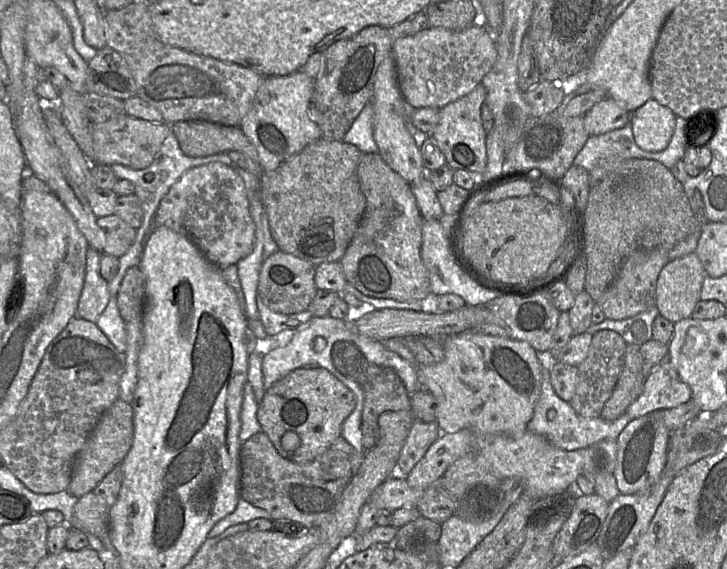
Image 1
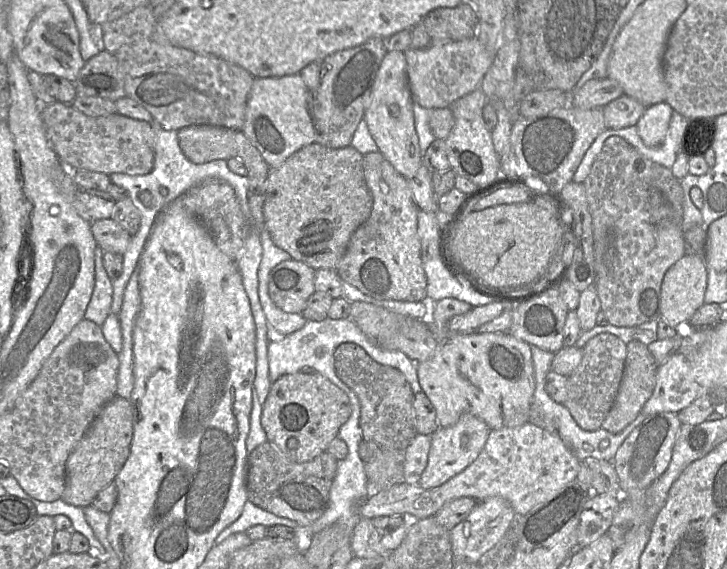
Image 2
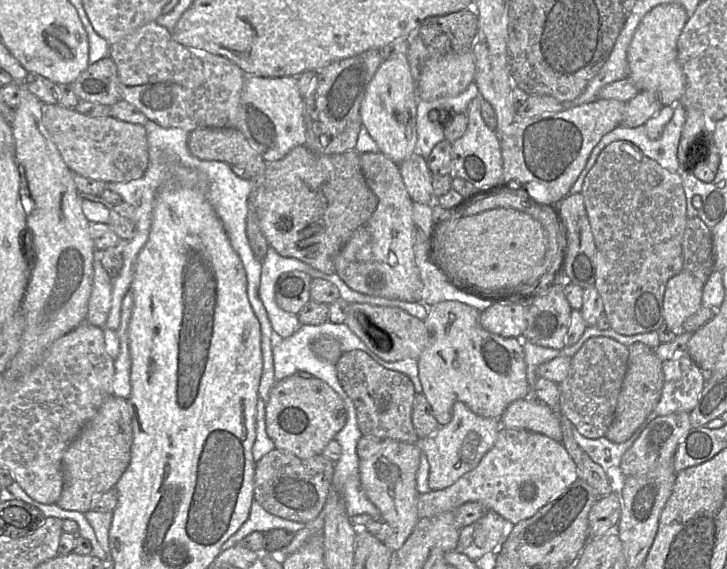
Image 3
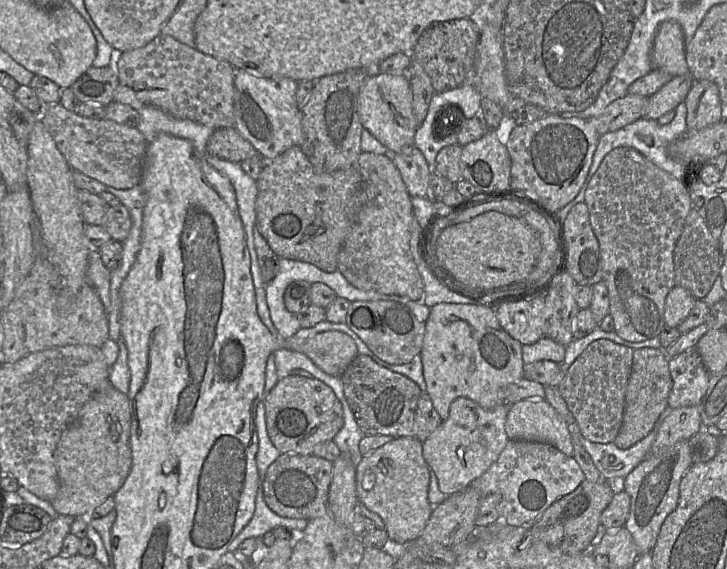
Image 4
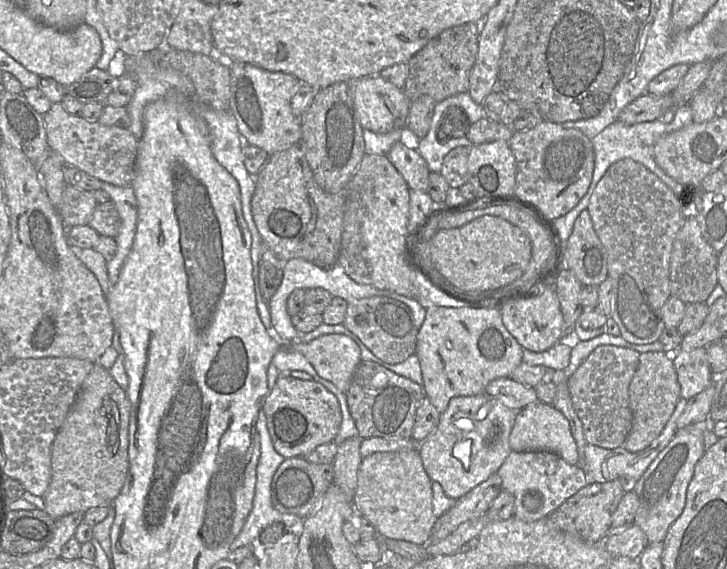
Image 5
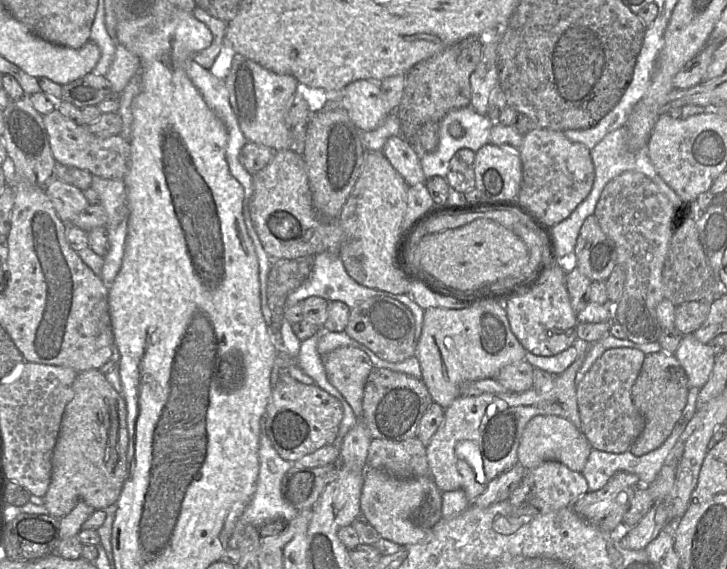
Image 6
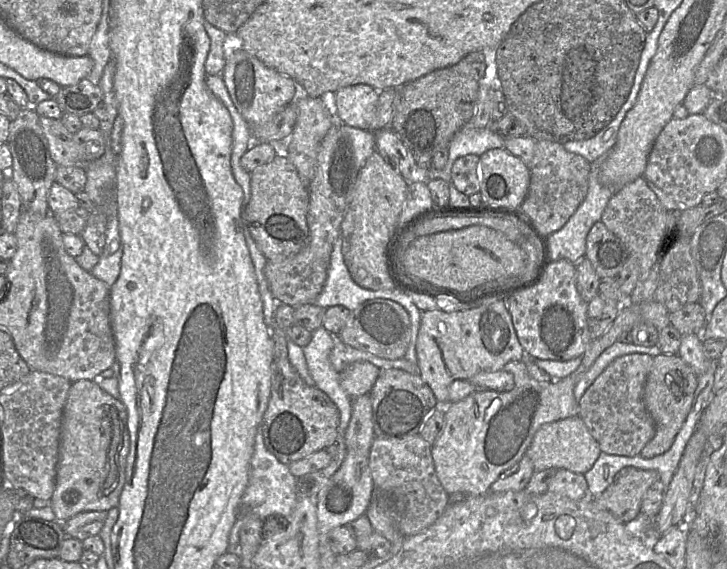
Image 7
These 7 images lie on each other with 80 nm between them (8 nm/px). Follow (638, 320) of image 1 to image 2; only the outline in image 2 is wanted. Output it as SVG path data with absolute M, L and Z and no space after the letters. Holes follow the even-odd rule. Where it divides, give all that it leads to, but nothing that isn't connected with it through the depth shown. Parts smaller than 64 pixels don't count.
M649 321L633 327L617 327L611 324L605 326L595 325L592 329L581 332L576 343L581 344L581 349L583 349L592 337L601 333L611 333L620 338L625 344L632 340L638 340L645 345L649 345L658 339L657 323L658 321Z

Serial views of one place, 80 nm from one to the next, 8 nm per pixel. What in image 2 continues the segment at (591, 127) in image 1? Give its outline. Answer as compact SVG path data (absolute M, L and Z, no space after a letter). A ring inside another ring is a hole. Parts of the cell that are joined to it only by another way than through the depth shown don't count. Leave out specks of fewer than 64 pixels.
M622 95L602 109L606 128L622 129L636 125L646 107L637 100Z

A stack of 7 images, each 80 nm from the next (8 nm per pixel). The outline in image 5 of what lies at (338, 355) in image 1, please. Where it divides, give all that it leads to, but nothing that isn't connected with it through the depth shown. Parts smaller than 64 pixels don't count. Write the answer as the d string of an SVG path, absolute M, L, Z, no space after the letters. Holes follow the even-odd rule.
M362 360L357 366L346 394L350 413L362 439L371 437L383 438L412 438L416 411L424 397L423 385L415 383L409 378L398 375L372 361Z

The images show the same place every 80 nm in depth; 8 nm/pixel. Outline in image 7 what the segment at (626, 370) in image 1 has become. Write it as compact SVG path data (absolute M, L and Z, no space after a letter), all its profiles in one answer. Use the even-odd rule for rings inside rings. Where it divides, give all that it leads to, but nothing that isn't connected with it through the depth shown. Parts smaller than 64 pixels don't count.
M664 354L653 357L643 390L643 403L655 423L654 437L643 447L639 456L652 458L668 451L682 428L693 406L698 376L678 355Z

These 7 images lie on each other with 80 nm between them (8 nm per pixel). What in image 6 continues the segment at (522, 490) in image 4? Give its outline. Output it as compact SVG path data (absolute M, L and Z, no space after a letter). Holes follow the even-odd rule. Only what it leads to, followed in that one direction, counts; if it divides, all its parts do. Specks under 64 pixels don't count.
M546 461L527 470L533 477L530 504L539 511L555 511L571 506L589 491L581 472L575 472L557 461Z

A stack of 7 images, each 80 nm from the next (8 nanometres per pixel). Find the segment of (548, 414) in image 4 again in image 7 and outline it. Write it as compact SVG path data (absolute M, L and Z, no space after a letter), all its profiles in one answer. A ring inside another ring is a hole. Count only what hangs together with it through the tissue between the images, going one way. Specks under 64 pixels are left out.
M577 414L573 417L542 425L535 433L525 455L531 459L535 471L548 468L564 468L584 475L592 468L601 452L598 442L590 434L585 423Z

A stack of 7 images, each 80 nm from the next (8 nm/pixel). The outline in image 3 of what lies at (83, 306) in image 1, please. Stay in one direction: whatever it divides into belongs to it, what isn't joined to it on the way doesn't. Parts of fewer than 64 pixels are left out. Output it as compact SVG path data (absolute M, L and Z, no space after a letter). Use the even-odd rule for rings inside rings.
M94 248L93 283L88 302L86 323L105 328L111 306L112 279L101 264L101 250Z

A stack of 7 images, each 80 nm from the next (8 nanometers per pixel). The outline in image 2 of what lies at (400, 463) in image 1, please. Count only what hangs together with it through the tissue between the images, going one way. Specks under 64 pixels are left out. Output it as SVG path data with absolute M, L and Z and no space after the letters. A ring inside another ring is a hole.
M417 433L404 449L403 475L410 484L418 485L421 474L427 466L431 435Z

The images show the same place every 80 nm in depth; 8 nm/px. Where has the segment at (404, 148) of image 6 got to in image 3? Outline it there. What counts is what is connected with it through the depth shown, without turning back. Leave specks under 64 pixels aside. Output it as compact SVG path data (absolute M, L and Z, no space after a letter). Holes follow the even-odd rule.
M418 151L397 164L406 189L414 202L433 204L432 173L425 159Z

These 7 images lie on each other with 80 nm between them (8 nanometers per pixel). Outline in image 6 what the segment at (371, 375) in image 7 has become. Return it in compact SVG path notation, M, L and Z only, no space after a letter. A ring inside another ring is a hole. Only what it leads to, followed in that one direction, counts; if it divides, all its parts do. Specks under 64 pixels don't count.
M352 346L338 347L322 355L328 381L342 394L359 419L364 387L374 367L368 355Z

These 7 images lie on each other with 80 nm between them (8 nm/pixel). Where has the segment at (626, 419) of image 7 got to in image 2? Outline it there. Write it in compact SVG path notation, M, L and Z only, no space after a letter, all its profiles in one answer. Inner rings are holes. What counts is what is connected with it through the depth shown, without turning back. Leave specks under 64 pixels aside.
M601 333L592 337L583 347L580 364L567 377L567 398L563 405L580 428L595 431L602 427L602 423L615 401L622 379L626 344L611 333Z

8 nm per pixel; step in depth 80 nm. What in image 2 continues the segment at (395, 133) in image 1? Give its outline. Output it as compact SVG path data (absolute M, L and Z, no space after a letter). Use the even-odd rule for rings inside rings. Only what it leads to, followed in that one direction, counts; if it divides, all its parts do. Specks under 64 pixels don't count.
M388 51L375 77L364 119L381 154L405 178L413 177L422 165L422 151L415 126L414 99L407 79L404 52Z

